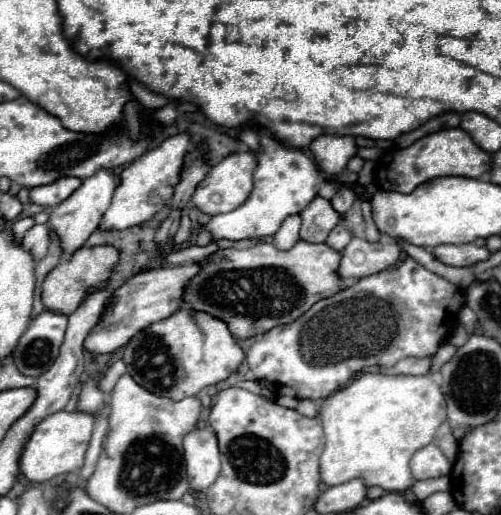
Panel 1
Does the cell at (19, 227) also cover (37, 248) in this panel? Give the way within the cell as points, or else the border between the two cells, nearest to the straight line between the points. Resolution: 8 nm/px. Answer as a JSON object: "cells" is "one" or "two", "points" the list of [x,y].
{"cells":"two","points":[[20,244],[22,238],[24,237],[24,234],[30,228],[33,228],[35,224]]}

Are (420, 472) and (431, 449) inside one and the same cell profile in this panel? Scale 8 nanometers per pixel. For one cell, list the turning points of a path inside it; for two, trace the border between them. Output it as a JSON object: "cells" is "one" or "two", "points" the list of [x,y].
{"cells":"one","points":[[420,461]]}

